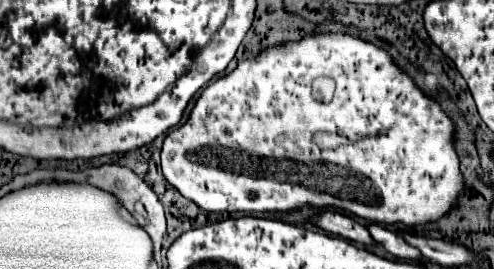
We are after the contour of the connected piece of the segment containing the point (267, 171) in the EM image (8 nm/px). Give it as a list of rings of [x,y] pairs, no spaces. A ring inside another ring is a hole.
[[[308,33],[306,39],[300,43],[286,43],[286,45],[268,47],[256,59],[248,59],[248,61],[238,63],[238,67],[230,75],[208,85],[204,89],[202,97],[196,101],[188,121],[178,131],[172,131],[164,139],[162,171],[164,171],[164,177],[168,179],[170,185],[174,185],[186,199],[194,201],[204,211],[216,211],[216,213],[220,213],[220,211],[288,211],[288,209],[296,209],[296,207],[304,207],[304,205],[314,205],[318,209],[322,209],[322,207],[346,209],[358,217],[364,217],[370,221],[384,221],[388,225],[392,225],[392,223],[420,225],[420,223],[436,221],[446,211],[450,211],[456,205],[456,199],[464,189],[462,175],[460,175],[460,161],[458,161],[458,155],[452,147],[452,133],[454,133],[452,119],[444,111],[440,111],[440,105],[436,101],[424,97],[424,93],[412,83],[412,79],[408,75],[404,75],[384,51],[380,51],[372,43],[366,43],[366,41],[362,41],[358,37],[350,37],[350,35],[340,35],[340,33],[338,35],[336,33],[314,35],[314,33]],[[318,79],[334,79],[336,89],[334,89],[334,95],[330,101],[318,99],[314,95],[312,85]],[[318,133],[344,135],[350,143],[336,147],[336,149],[320,147],[314,141],[314,137]],[[278,137],[286,137],[286,139],[294,141],[294,145],[298,145],[300,151],[290,153],[290,151],[282,149],[280,145],[276,145]]]

